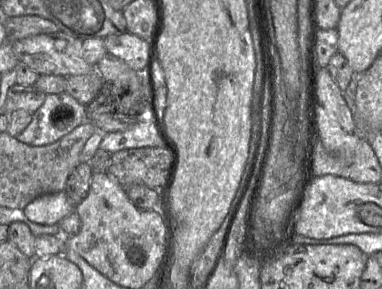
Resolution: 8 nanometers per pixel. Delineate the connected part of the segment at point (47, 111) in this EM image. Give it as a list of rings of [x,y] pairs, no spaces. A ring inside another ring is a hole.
[[[68,93],[47,94],[43,104],[33,113],[29,125],[16,139],[30,146],[52,144],[87,120],[86,106],[80,104]]]

